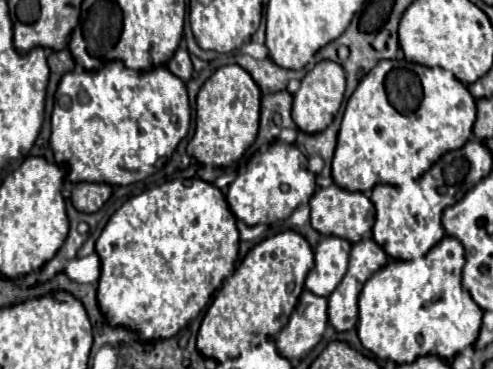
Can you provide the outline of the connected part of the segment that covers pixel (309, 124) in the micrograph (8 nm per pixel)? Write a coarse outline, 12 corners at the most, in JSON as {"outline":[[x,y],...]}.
{"outline":[[334,61],[316,63],[294,93],[292,119],[324,131],[342,105],[346,77]]}

